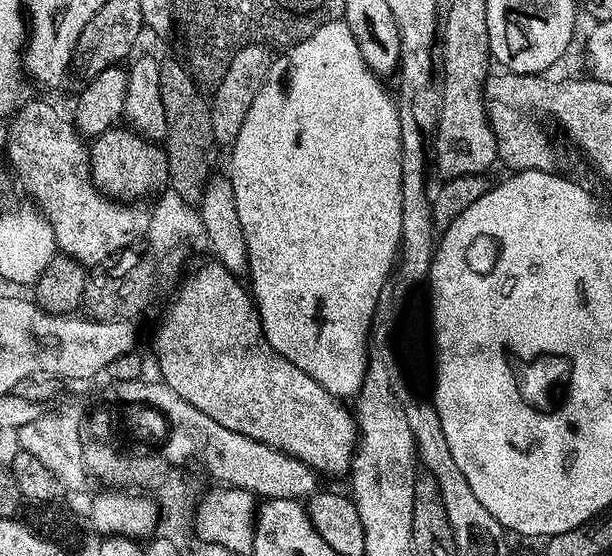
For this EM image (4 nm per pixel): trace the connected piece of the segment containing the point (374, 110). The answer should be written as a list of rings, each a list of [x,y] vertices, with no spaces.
[[[334,21],[325,23],[319,29],[315,29],[302,39],[300,43],[294,43],[284,53],[272,60],[269,68],[269,76],[265,78],[263,89],[259,89],[259,93],[255,97],[255,101],[251,101],[251,109],[247,109],[247,121],[243,121],[243,129],[239,129],[239,137],[235,137],[229,155],[229,170],[227,170],[228,179],[233,186],[235,195],[235,204],[239,213],[239,222],[243,229],[243,237],[246,238],[246,253],[248,255],[247,279],[251,284],[251,294],[257,305],[257,312],[261,315],[261,324],[265,330],[267,341],[273,344],[273,348],[283,357],[287,357],[287,361],[291,361],[291,365],[295,365],[295,369],[303,369],[303,373],[307,373],[307,377],[311,377],[311,381],[319,381],[319,385],[323,385],[323,389],[327,389],[332,395],[338,397],[356,396],[361,390],[363,381],[365,380],[365,371],[369,368],[369,340],[371,332],[375,326],[375,316],[379,310],[381,296],[386,294],[387,287],[385,282],[389,279],[389,274],[393,275],[395,264],[399,259],[399,248],[401,245],[401,111],[399,107],[393,104],[391,96],[385,92],[385,87],[378,75],[373,72],[367,65],[367,61],[363,61],[363,57],[359,53],[359,45],[355,45],[355,37],[351,33],[349,26],[344,21]]]

